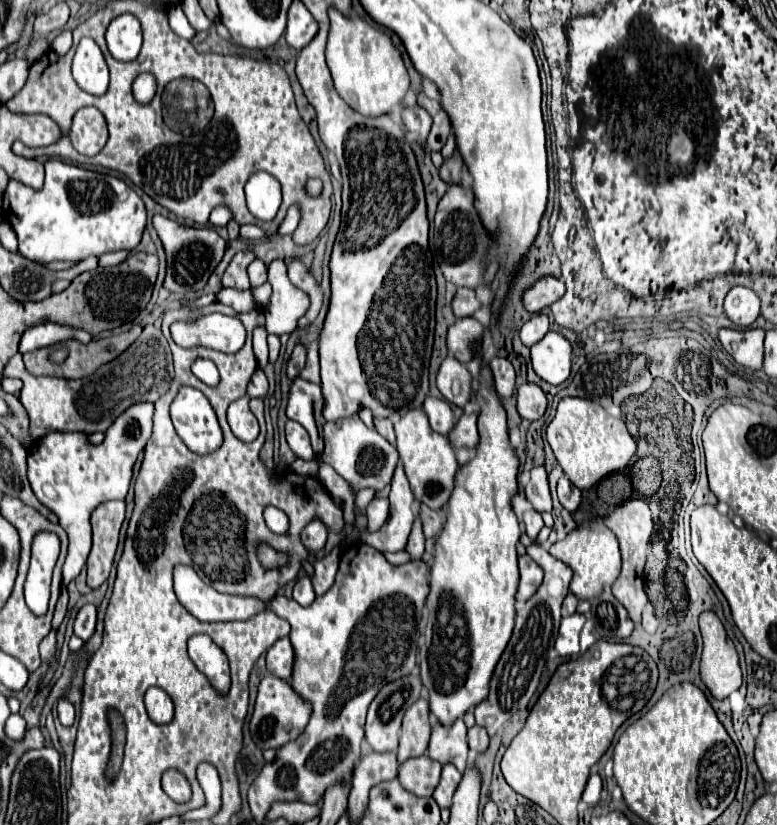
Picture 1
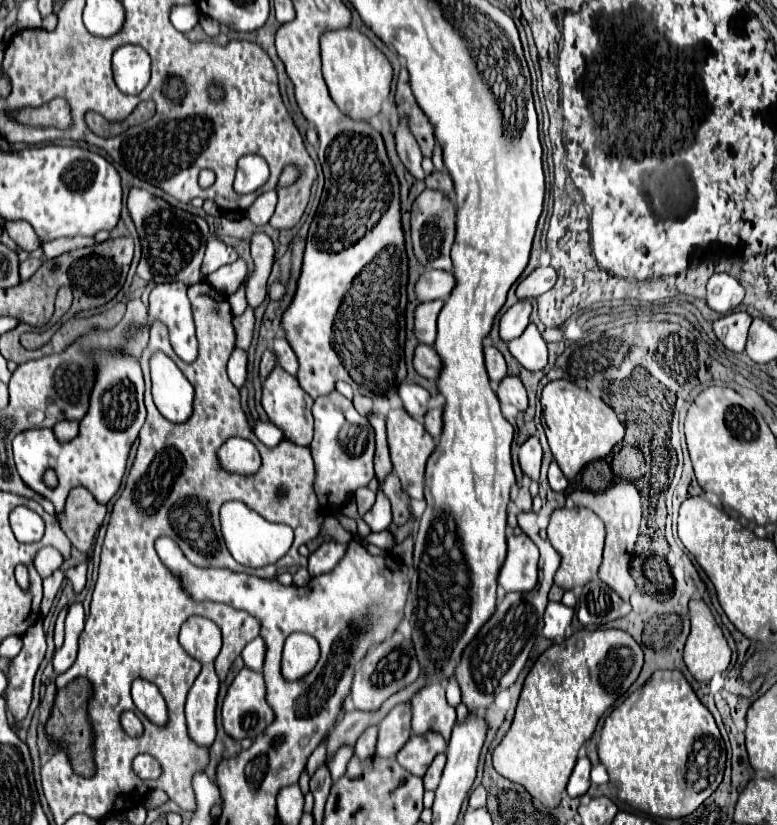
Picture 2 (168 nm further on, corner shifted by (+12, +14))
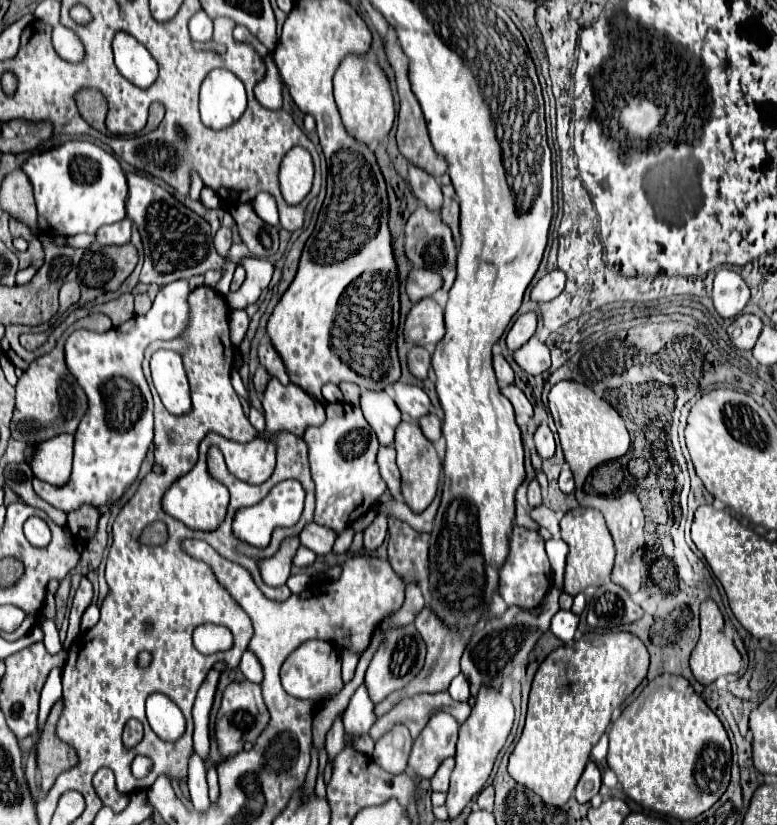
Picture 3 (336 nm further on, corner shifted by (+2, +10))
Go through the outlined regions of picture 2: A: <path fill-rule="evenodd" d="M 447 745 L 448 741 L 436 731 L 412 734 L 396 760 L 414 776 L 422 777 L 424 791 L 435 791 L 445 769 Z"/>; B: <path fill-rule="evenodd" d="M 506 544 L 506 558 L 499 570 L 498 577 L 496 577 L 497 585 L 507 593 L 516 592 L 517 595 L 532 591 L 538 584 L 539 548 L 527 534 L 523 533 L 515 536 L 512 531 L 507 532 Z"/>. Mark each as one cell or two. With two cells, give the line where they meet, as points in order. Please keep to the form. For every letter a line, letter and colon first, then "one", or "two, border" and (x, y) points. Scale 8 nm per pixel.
A: two, border (445, 753), (440, 752), (430, 762), (422, 777)
B: one

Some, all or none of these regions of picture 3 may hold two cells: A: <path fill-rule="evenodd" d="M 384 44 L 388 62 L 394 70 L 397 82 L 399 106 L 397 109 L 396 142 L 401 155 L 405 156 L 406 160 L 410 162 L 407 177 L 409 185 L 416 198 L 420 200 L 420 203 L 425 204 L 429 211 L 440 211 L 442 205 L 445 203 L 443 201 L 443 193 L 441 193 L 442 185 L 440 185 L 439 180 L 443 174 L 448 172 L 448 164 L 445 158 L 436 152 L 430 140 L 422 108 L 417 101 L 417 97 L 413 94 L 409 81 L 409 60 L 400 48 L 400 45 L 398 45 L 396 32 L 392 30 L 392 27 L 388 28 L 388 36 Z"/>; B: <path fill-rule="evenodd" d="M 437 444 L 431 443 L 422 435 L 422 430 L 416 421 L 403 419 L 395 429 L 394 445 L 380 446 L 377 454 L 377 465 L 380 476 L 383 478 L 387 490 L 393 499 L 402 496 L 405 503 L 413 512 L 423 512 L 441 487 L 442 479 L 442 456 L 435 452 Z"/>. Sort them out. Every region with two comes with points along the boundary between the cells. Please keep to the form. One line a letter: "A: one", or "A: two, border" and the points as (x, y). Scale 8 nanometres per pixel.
A: two, border (410, 163), (425, 170), (438, 180)
B: two, border (394, 445), (396, 465), (400, 473), (401, 495)

